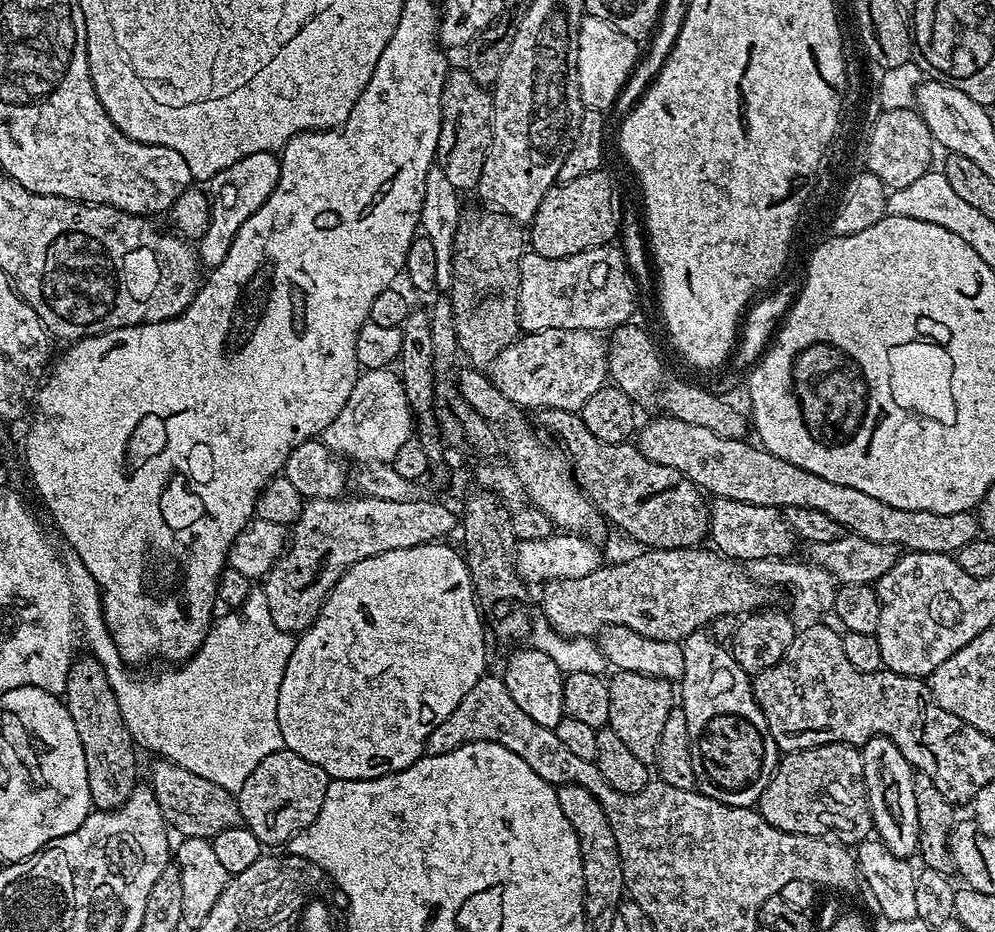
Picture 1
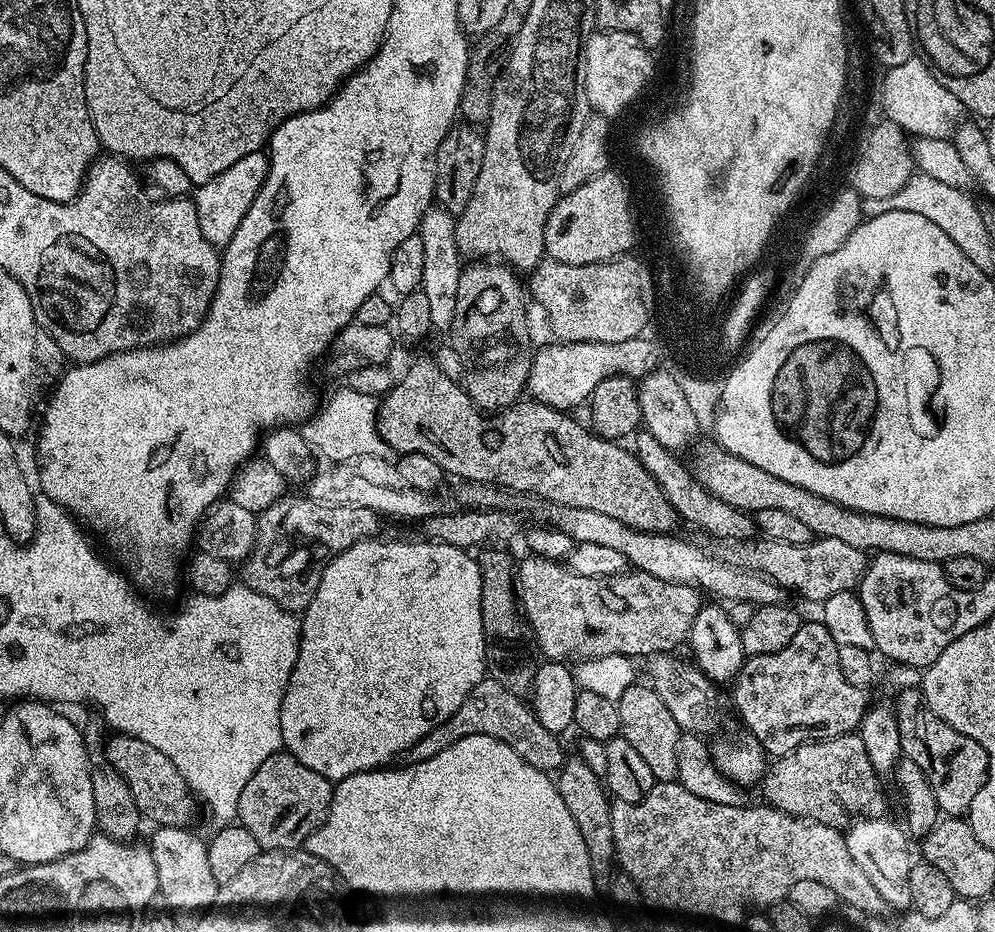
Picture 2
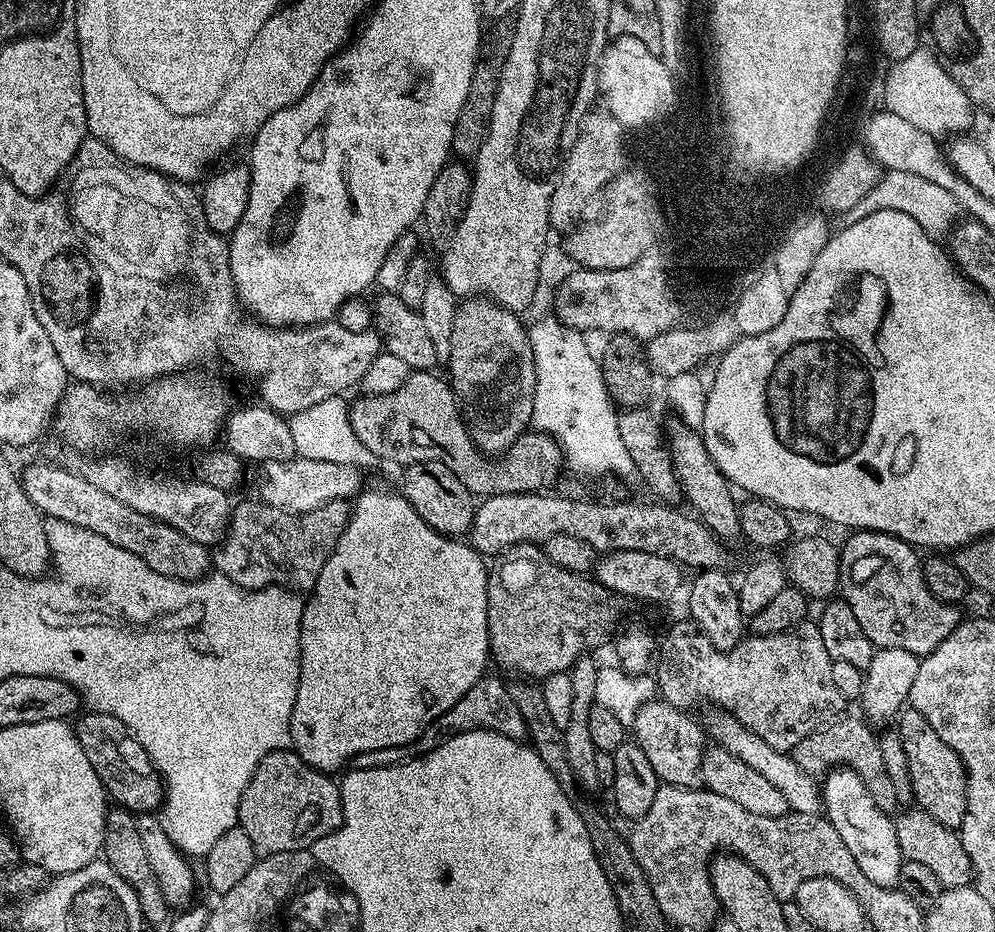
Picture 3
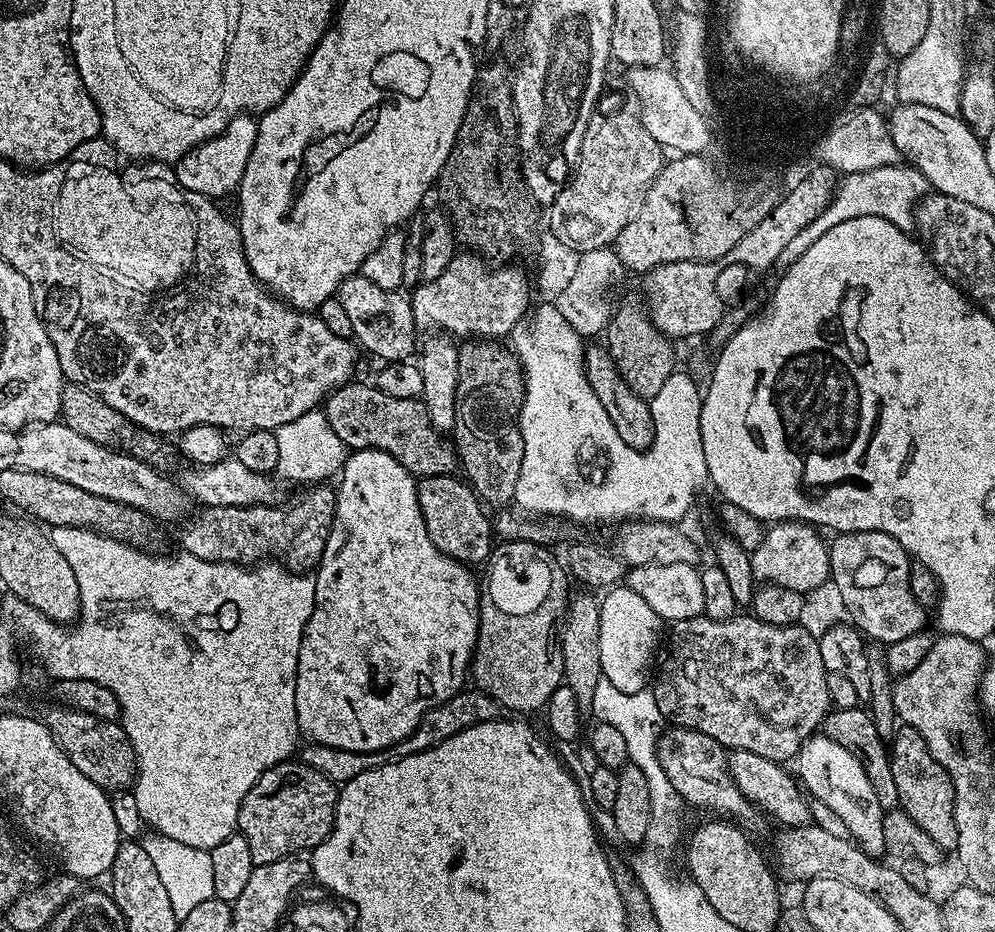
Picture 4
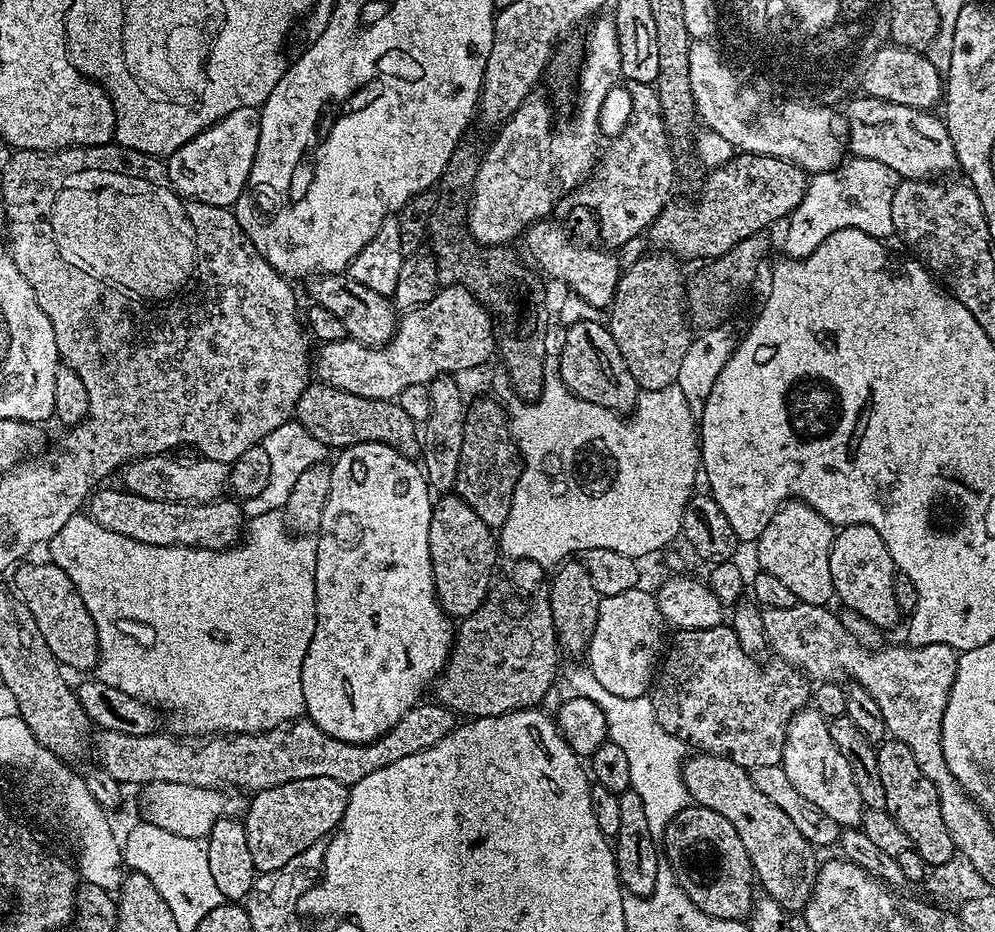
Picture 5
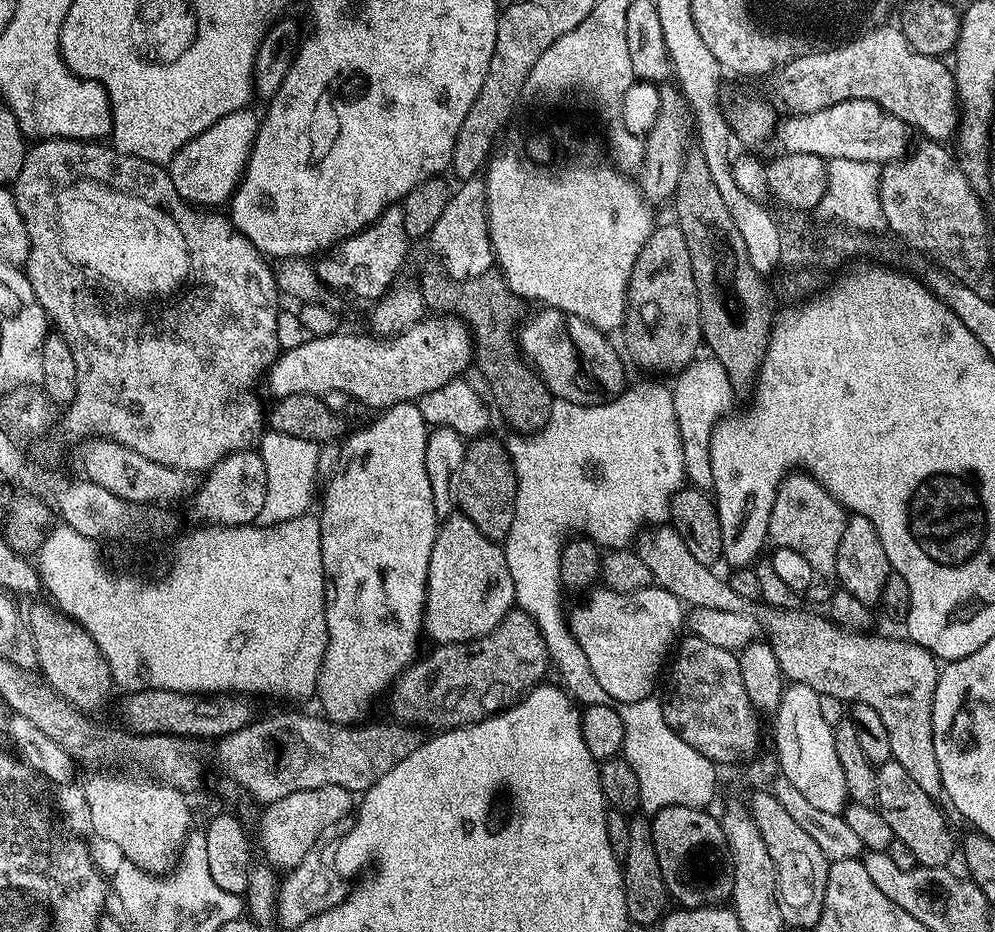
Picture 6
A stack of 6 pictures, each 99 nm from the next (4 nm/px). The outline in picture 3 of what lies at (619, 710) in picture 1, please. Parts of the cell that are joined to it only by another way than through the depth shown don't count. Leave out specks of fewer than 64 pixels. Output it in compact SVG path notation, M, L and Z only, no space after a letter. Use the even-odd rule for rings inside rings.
M659 698L647 700L630 726L636 734L634 743L654 766L654 774L668 786L691 788L700 780L700 767L706 747L706 732L687 711L670 706Z

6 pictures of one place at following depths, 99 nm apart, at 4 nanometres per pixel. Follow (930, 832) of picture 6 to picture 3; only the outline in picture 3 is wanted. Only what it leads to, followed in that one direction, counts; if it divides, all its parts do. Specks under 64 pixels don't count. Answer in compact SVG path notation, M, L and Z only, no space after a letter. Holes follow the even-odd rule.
M911 706L901 711L898 731L902 750L906 750L906 762L910 762L912 795L918 808L944 826L959 830L966 814L968 797L968 771L964 768L964 759L946 746L946 742L938 738L938 730L934 730L934 726L930 726L930 722L926 722L926 718Z

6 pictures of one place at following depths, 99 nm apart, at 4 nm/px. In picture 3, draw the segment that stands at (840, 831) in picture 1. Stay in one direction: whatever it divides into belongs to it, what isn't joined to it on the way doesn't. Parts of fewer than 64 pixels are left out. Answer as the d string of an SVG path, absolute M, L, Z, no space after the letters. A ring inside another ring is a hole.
M847 716L837 718L831 724L825 724L818 731L802 738L790 754L798 762L798 766L802 766L802 770L815 778L823 777L837 766L852 768L858 774L858 778L862 778L870 798L874 798L877 806L889 814L895 813L898 805L894 794L894 781L890 779L890 773L883 762L877 733L863 719L855 720L854 717Z

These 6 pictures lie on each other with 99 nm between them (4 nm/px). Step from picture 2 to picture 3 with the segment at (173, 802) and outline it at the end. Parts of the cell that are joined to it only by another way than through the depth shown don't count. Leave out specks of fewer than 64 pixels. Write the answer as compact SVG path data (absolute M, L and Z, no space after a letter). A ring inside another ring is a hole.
M101 712L85 714L87 715L81 715L75 723L76 737L79 738L90 766L98 774L105 793L119 807L126 808L133 814L155 813L164 803L164 781L146 750L142 750L140 743L128 734L128 728L118 722L118 718Z

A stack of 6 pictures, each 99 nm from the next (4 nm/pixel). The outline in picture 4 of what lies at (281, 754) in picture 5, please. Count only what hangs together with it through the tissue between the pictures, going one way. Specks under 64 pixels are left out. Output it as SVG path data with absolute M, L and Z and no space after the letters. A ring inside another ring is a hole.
M461 690L454 698L442 702L442 706L434 706L418 722L416 729L402 742L384 749L383 752L355 752L354 750L338 750L334 746L322 746L321 744L305 743L299 749L299 759L314 770L318 770L325 778L337 786L343 786L350 778L358 778L358 774L366 774L366 770L377 768L380 764L386 764L394 760L401 760L404 756L418 754L446 742L454 734L458 734L463 728L469 728L482 722L490 722L497 719L498 705L496 699L479 690Z

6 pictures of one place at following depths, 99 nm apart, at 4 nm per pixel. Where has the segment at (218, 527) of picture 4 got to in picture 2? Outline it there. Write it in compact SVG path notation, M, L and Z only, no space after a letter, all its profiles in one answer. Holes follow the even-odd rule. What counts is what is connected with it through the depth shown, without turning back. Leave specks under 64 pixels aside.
M291 494L285 495L283 498L276 500L271 504L266 511L259 513L256 518L256 541L252 544L252 550L244 557L242 561L242 567L244 569L239 570L238 576L242 579L243 587L254 590L258 594L266 594L274 602L278 602L284 608L289 610L303 610L307 608L308 603L314 598L314 594L318 590L318 582L320 581L320 575L324 573L324 565L328 563L333 557L338 555L342 550L349 548L354 542L363 540L365 538L372 538L377 535L376 532L376 520L378 521L377 513L371 512L368 508L356 508L353 504L324 504L321 500L310 500L307 495L300 494L300 496L291 496Z

